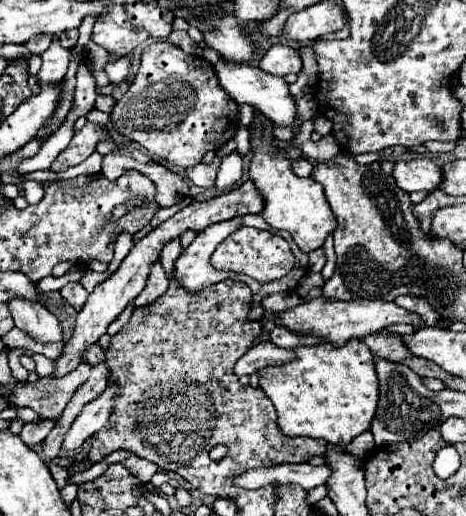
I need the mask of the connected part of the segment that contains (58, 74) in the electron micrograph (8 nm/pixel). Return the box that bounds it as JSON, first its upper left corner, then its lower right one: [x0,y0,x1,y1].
[39,36,71,84]

